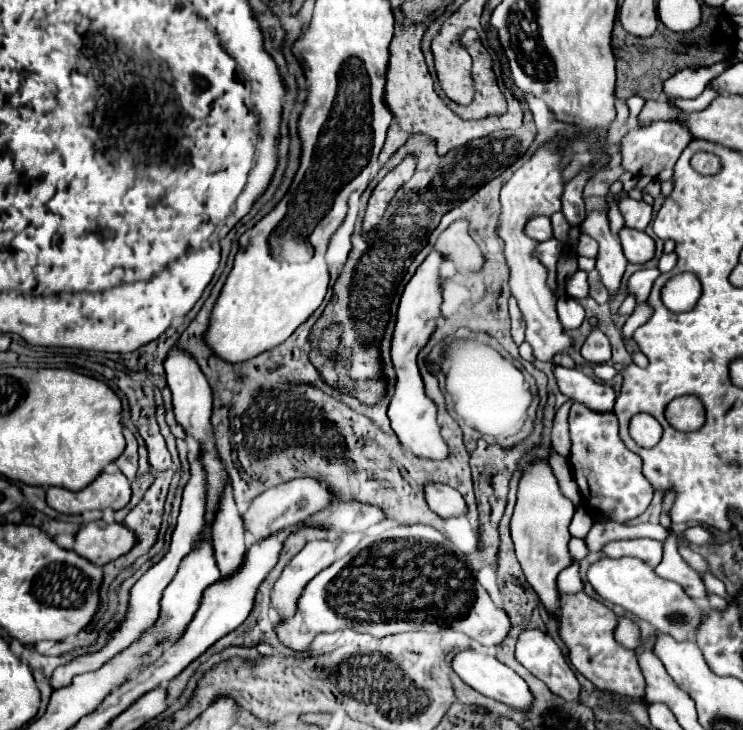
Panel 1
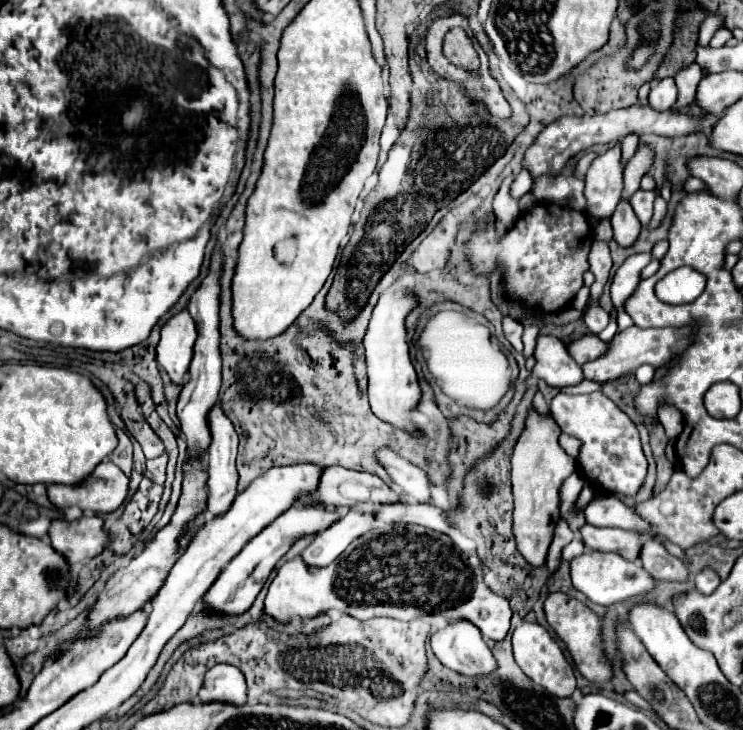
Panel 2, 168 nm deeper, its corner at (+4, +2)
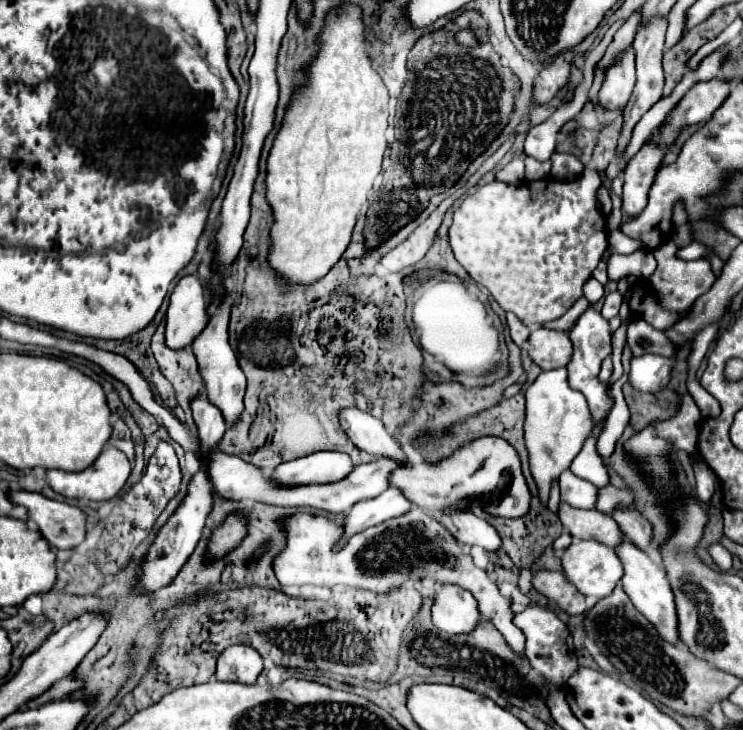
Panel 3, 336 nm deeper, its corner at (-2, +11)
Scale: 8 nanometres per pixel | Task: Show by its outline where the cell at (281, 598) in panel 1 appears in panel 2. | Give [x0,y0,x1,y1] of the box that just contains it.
[300,508,372,566]

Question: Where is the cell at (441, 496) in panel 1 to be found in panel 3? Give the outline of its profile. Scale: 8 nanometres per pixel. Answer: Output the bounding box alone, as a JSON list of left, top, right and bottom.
[338,407,408,465]

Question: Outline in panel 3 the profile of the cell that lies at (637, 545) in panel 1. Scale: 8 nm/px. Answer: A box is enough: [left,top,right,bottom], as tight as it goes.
[558,501,624,547]

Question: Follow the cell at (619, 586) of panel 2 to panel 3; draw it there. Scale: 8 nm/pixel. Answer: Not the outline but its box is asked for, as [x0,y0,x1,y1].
[562,539,622,599]

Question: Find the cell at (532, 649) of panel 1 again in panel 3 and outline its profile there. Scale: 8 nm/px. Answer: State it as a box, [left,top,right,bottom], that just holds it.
[514,607,578,685]

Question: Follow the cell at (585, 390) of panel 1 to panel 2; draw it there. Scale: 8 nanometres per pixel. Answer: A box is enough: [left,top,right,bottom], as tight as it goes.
[532,336,584,386]

